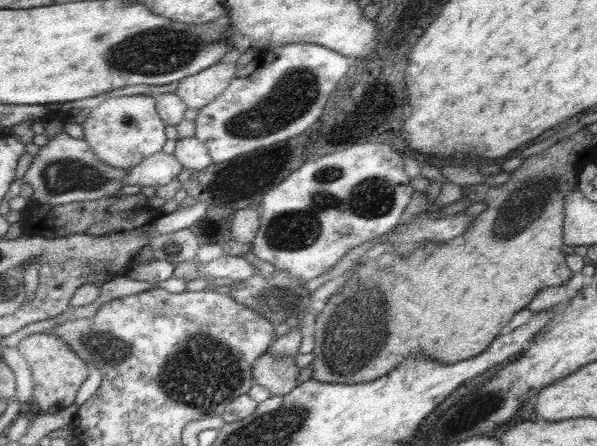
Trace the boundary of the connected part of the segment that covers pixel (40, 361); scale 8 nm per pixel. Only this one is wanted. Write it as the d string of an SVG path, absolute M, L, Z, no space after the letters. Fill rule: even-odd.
M47 331L34 333L20 339L16 350L25 359L31 373L32 411L49 415L74 403L77 390L87 378L88 366L60 337Z

